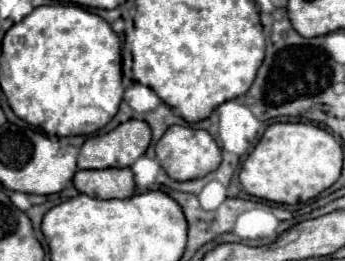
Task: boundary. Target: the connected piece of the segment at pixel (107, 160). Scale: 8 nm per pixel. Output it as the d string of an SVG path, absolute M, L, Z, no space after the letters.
M127 120L115 130L91 136L79 148L79 168L127 168L141 158L151 142L151 128L143 120Z

